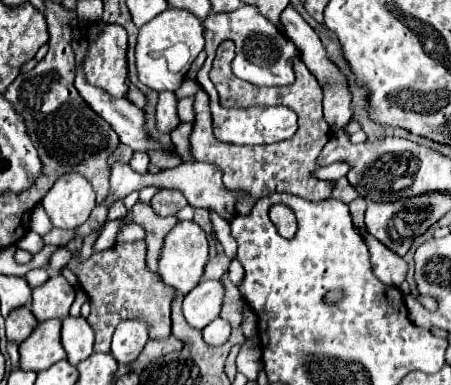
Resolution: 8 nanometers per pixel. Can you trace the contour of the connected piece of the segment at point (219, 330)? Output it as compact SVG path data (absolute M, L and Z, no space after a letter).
M217 318L215 322L211 322L211 326L203 328L203 338L211 346L225 344L229 340L229 336L231 336L231 324L223 318Z

